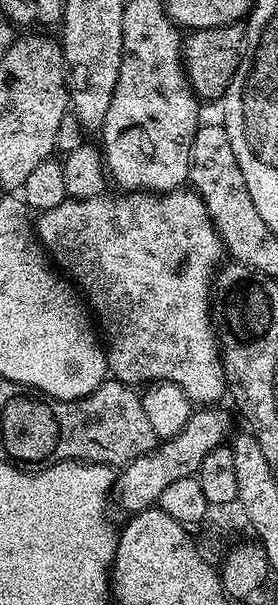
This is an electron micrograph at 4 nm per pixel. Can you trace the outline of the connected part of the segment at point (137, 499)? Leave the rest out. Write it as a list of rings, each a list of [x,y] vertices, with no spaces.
[[[205,404],[194,409],[187,424],[183,426],[183,432],[158,441],[151,452],[125,463],[115,478],[115,502],[126,510],[126,515],[132,516],[140,510],[150,509],[174,480],[194,477],[214,448],[230,441],[234,415],[229,415],[221,408],[217,404]]]

